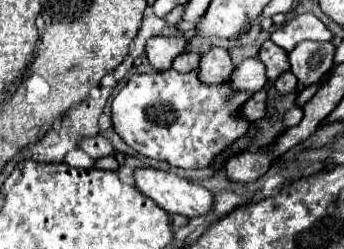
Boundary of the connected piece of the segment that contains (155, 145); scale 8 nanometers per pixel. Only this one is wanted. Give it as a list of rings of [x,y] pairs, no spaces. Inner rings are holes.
[[[198,67],[190,73],[178,73],[174,69],[168,69],[162,73],[132,75],[126,87],[112,101],[112,125],[126,145],[130,145],[136,153],[148,159],[166,161],[168,165],[182,167],[182,169],[202,169],[202,167],[208,167],[210,161],[226,145],[234,143],[238,137],[242,137],[248,131],[250,121],[240,115],[240,107],[250,97],[252,93],[234,89],[230,81],[224,81],[218,85],[202,83],[198,79]]]

